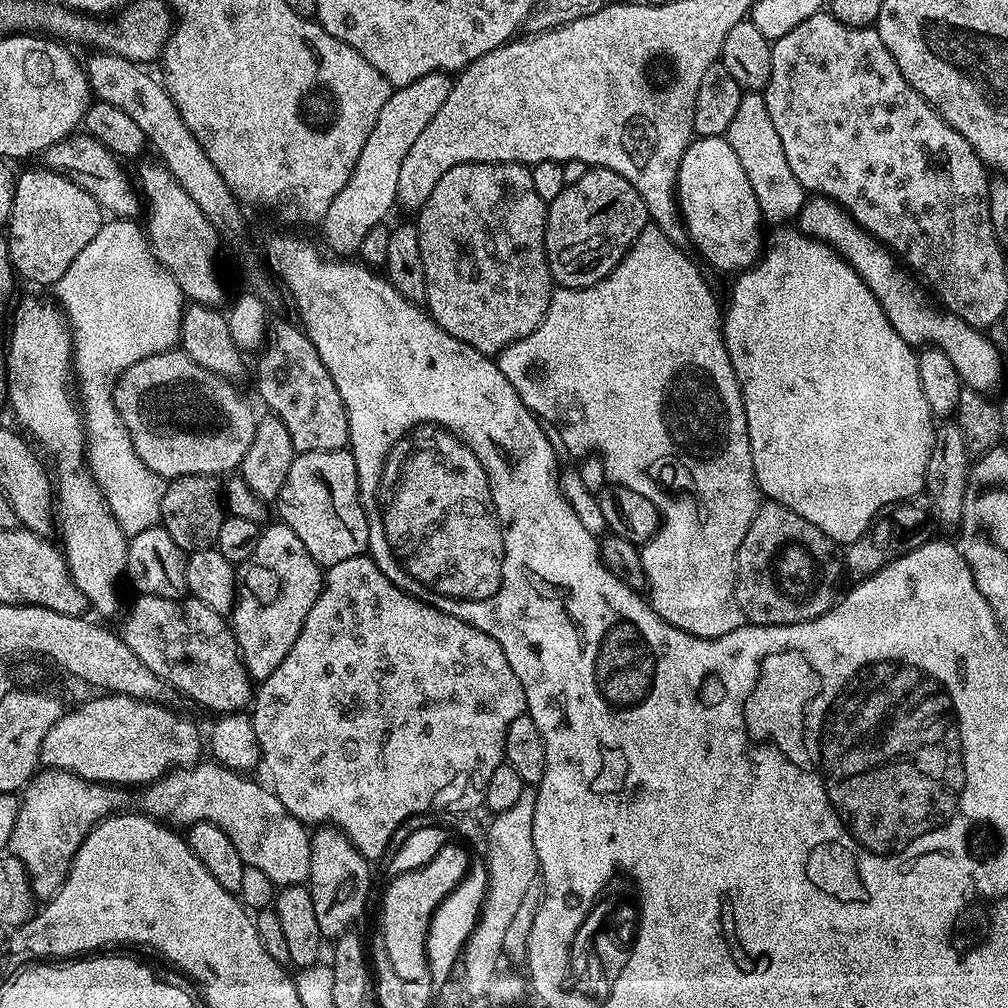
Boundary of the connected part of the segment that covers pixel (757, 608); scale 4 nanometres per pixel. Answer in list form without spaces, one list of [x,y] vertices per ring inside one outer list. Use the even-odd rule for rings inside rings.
[[[764,502],[754,514],[754,518],[750,522],[750,530],[746,530],[746,538],[742,538],[742,546],[738,546],[736,551],[736,601],[740,603],[740,610],[744,613],[745,621],[754,624],[801,624],[807,620],[818,618],[823,612],[829,612],[834,607],[838,600],[836,587],[840,584],[840,575],[843,577],[845,572],[846,565],[836,541],[826,534],[822,534],[822,530],[818,530],[818,526],[806,522],[806,518],[802,518],[802,514],[794,514],[794,510],[781,504]]]

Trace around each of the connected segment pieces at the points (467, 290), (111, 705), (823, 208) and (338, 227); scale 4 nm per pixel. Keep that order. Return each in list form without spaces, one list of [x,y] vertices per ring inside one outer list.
[[[459,164],[442,178],[438,178],[438,186],[430,190],[430,198],[426,198],[424,207],[419,209],[416,229],[420,235],[422,246],[422,266],[426,270],[426,308],[433,320],[442,330],[446,330],[454,338],[474,346],[474,350],[483,352],[486,356],[495,357],[507,344],[513,344],[515,340],[526,338],[542,322],[546,310],[550,306],[550,298],[554,291],[554,281],[548,269],[548,259],[544,253],[544,231],[548,221],[548,204],[542,198],[538,198],[534,191],[532,173],[522,164]]]
[[[100,694],[67,711],[51,727],[40,752],[45,767],[70,771],[105,786],[147,786],[177,768],[201,763],[200,728],[188,716],[155,700]]]
[[[818,195],[805,199],[798,227],[805,236],[815,236],[829,244],[860,275],[862,282],[870,286],[870,294],[878,298],[878,306],[882,306],[886,318],[890,318],[890,326],[902,334],[907,344],[942,350],[942,354],[954,362],[954,370],[958,370],[961,381],[967,387],[988,394],[993,391],[991,388],[999,386],[1004,376],[1004,360],[1000,357],[1001,349],[992,344],[990,336],[979,328],[971,328],[953,312],[941,310],[935,303],[928,304],[923,290],[915,284],[917,281],[903,267],[896,268],[897,257],[865,228],[858,226],[854,217],[839,204]]]
[[[431,72],[388,95],[386,106],[378,113],[378,122],[374,122],[374,130],[370,130],[370,138],[366,138],[366,146],[362,146],[362,154],[358,154],[358,162],[354,162],[350,182],[338,190],[334,202],[330,202],[330,210],[324,215],[324,240],[333,248],[333,253],[359,253],[367,231],[389,219],[388,211],[397,207],[398,173],[402,162],[422,130],[430,126],[430,118],[434,118],[442,102],[446,102],[452,81],[453,77],[447,72]]]

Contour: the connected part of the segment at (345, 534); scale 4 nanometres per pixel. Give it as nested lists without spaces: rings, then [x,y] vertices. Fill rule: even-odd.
[[[351,451],[343,452],[301,452],[292,459],[290,474],[286,474],[286,482],[278,497],[280,504],[279,519],[294,534],[298,534],[302,546],[321,566],[331,566],[338,562],[346,562],[346,558],[363,556],[368,552],[368,523],[364,507],[360,501],[358,490],[359,478],[356,477],[356,467]]]

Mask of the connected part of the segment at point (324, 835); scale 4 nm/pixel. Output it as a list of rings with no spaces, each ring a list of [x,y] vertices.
[[[316,830],[311,833],[310,870],[306,886],[314,898],[314,914],[318,917],[321,937],[335,938],[349,931],[368,904],[369,861],[348,837],[336,830]]]

